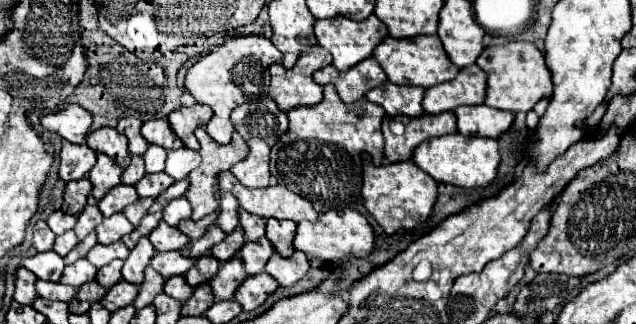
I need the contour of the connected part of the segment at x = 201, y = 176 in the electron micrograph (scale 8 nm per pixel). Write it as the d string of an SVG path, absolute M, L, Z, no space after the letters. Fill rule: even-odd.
M198 128L194 134L196 134L196 138L198 138L198 142L200 142L200 156L202 156L202 162L200 162L200 166L198 166L196 170L192 170L192 172L188 174L190 186L188 186L188 190L186 190L184 196L186 196L186 200L192 204L192 220L200 220L200 218L212 214L212 212L218 208L218 202L216 202L216 198L214 198L214 194L218 192L218 174L220 174L222 170L230 170L232 164L244 160L246 154L248 154L248 146L246 146L246 142L242 140L242 136L240 136L238 132L232 134L232 142L226 144L226 146L214 142L214 140L206 134L204 128Z

